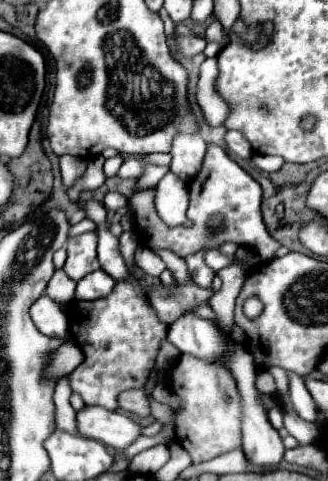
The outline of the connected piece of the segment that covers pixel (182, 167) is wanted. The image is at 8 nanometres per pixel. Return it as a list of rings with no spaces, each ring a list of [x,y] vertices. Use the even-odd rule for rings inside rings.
[[[199,134],[177,136],[173,140],[173,150],[171,150],[171,156],[173,156],[171,172],[181,180],[193,180],[201,170],[205,150],[207,150],[207,144]]]

